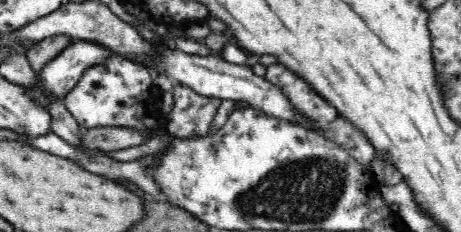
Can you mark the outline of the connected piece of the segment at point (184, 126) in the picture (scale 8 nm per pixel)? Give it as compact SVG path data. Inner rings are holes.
M174 84L172 94L174 105L166 114L170 134L176 137L208 133L222 99L204 96L193 88L180 84Z

